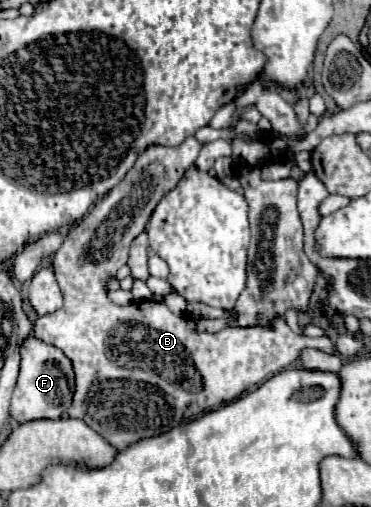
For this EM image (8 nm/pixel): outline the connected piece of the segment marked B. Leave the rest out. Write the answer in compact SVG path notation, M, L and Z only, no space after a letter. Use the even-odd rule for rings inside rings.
M188 137L184 143L180 143L180 147L150 145L138 157L126 177L100 203L96 203L96 207L82 221L70 227L64 243L52 257L54 273L64 295L64 305L58 311L42 315L34 321L34 335L50 345L56 345L66 353L68 359L72 359L76 391L74 401L68 407L68 415L88 423L118 451L128 449L140 439L168 433L172 427L184 423L184 419L202 415L206 411L218 409L222 403L238 399L238 395L264 383L294 363L304 347L316 347L320 351L334 353L332 341L326 337L310 339L306 335L298 335L286 325L282 317L274 317L268 325L228 327L218 333L196 331L190 317L174 315L164 305L164 301L140 301L118 307L106 297L104 287L98 285L98 257L128 257L130 241L144 231L160 197L178 183L182 173L196 161L200 149L202 145L194 137ZM122 379L142 385L112 385Z

